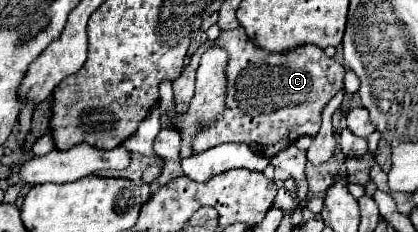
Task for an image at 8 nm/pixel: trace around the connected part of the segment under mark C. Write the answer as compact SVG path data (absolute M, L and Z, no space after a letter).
M238 27L234 31L222 31L216 41L206 41L198 47L190 65L184 67L182 75L172 83L178 113L188 111L200 57L210 47L226 49L226 79L232 79L232 103L226 105L222 117L216 121L216 145L228 141L246 143L254 153L270 159L296 139L304 135L314 137L322 123L322 109L344 87L344 67L336 59L326 57L320 47L304 45L286 53L268 53L258 49L246 37L244 29Z

